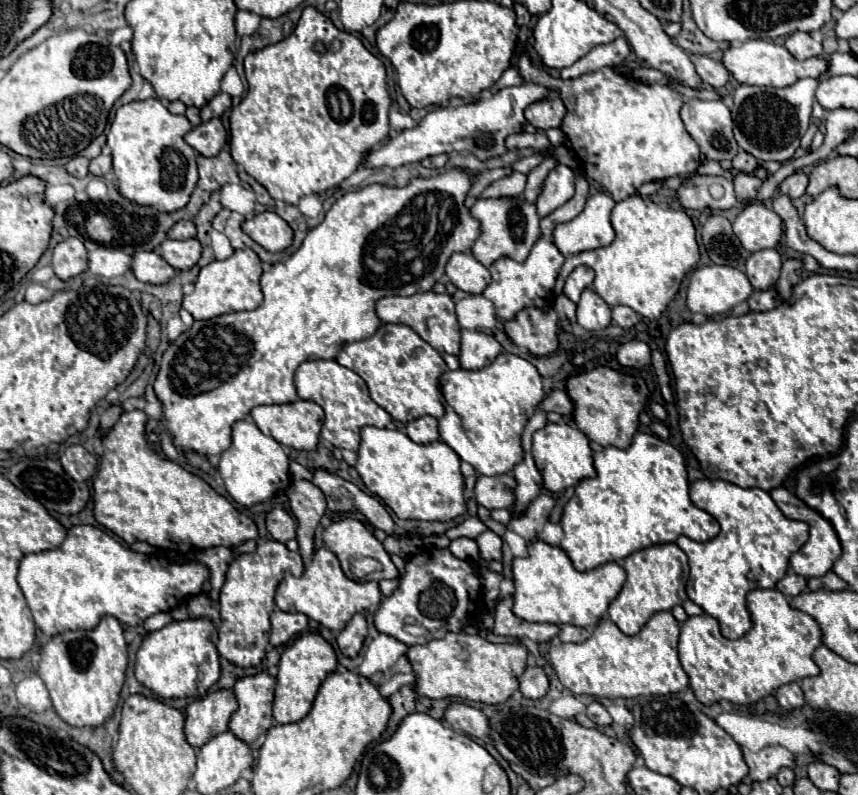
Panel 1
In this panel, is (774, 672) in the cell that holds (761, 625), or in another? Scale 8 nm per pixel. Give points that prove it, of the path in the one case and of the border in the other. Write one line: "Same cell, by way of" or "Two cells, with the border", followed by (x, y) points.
Same cell, by way of (755, 653)

